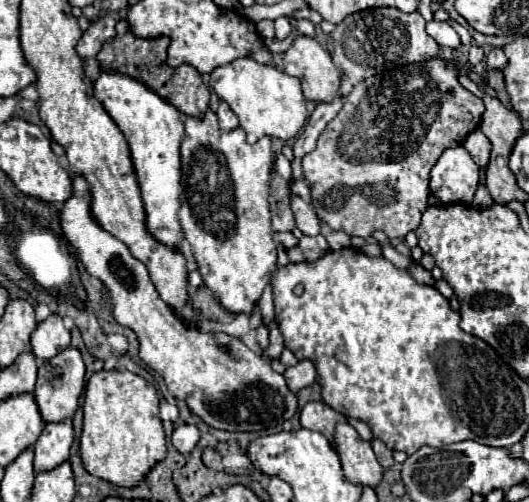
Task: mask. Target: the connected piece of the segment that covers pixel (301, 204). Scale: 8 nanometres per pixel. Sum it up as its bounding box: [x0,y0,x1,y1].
[291,197,323,235]

